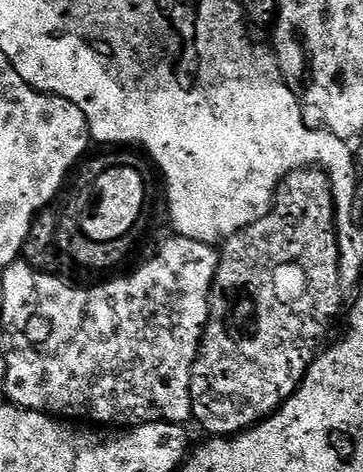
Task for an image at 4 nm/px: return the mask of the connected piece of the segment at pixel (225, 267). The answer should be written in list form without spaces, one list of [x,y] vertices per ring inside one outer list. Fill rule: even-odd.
[[[316,166],[287,172],[276,186],[268,211],[250,226],[227,237],[222,247],[212,286],[208,289],[204,337],[201,340],[199,337],[198,351],[191,361],[192,373],[188,376],[191,419],[196,419],[212,438],[235,436],[277,412],[304,380],[308,367],[325,343],[324,335],[332,319],[340,312],[342,265],[328,173]]]

